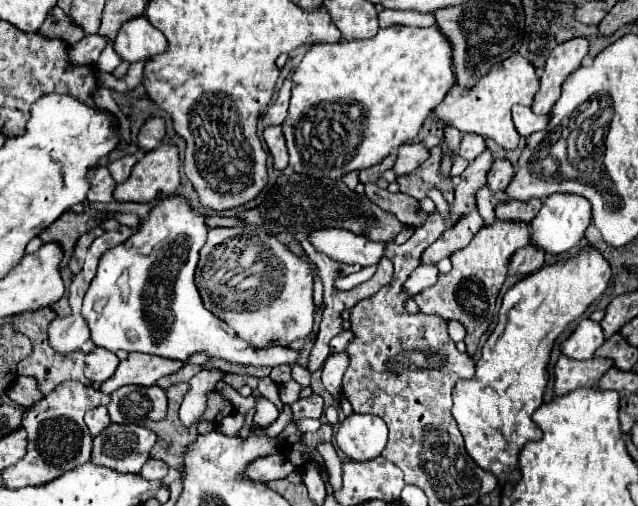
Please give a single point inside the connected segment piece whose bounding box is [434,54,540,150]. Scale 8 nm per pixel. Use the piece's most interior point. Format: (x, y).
(484, 109)

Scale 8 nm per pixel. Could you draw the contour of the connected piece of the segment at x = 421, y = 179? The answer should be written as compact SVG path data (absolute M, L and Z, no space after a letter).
M436 146L430 150L430 158L426 160L426 164L416 168L416 172L398 176L400 192L404 192L416 200L422 200L422 198L426 198L426 192L430 188L438 188L442 194L450 194L450 196L446 196L446 200L452 202L452 198L454 198L452 182L448 182L440 176L440 162L442 162L442 150Z

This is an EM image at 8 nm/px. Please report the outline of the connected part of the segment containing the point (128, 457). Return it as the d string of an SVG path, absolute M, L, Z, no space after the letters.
M110 424L92 440L92 458L96 466L112 468L124 474L136 474L150 458L156 434L136 424Z

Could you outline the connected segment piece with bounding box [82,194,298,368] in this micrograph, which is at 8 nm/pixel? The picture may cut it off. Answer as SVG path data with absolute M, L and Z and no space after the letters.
M182 194L164 196L152 206L150 214L140 222L138 230L126 242L106 250L100 258L98 272L82 304L82 314L92 332L92 342L112 352L116 350L146 352L146 354L154 354L170 360L182 360L182 362L192 354L202 352L208 358L220 358L240 366L256 366L256 368L264 368L264 366L276 368L280 364L292 366L298 358L296 350L280 348L280 346L252 348L250 344L240 340L226 322L220 322L218 316L214 316L204 308L198 288L194 284L194 272L198 264L198 252L206 240L206 232L208 226L204 222L204 216L196 214Z

